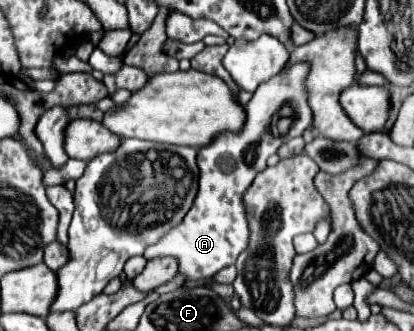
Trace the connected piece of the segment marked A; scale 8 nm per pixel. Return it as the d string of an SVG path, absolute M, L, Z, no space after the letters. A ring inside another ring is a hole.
M295 62L295 64L287 64L281 74L269 78L267 82L263 82L253 98L249 100L249 104L245 106L247 110L247 122L243 126L243 130L239 134L233 132L223 132L219 134L209 146L199 150L197 156L197 164L201 166L201 176L199 176L199 192L197 198L191 206L191 210L187 212L187 216L181 220L179 226L175 226L173 230L169 230L161 242L149 246L145 250L145 258L159 258L159 256L171 256L179 262L179 274L185 280L203 280L203 278L213 278L219 270L223 270L225 266L235 264L237 256L241 252L245 252L245 248L249 246L249 224L247 224L247 214L245 214L245 204L243 204L243 194L245 190L251 186L253 178L267 168L267 158L273 156L281 144L289 142L291 138L301 136L313 122L313 112L309 108L307 102L307 80L309 74L309 62Z

